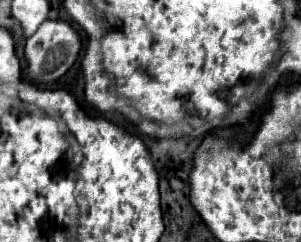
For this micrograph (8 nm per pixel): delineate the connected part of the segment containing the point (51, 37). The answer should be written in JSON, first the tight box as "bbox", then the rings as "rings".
{"bbox":[26,20,82,84],"rings":[[[44,20],[34,36],[26,40],[26,60],[28,60],[28,76],[36,84],[54,82],[62,74],[66,74],[82,50],[82,38],[78,30],[68,20]]]}

